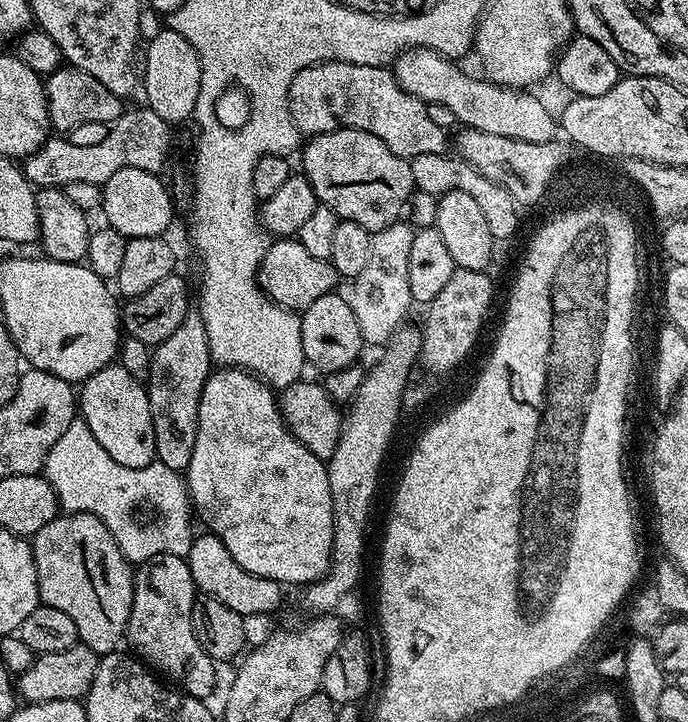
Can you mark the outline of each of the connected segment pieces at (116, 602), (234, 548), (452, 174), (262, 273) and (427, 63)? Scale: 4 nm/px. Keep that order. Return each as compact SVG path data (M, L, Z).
M70 512L67 514L57 514L53 520L46 522L46 526L42 526L42 530L38 530L30 538L32 553L34 554L34 566L38 570L38 594L40 595L40 603L46 606L54 606L54 610L62 610L62 614L66 614L74 621L74 630L78 630L78 641L85 644L90 650L94 650L96 655L102 657L107 652L117 651L121 647L121 642L125 639L128 630L128 619L130 618L132 595L135 594L134 568L128 563L126 557L122 554L122 550L118 546L118 542L114 542L114 534L110 534L110 530L106 530L106 526L94 515L93 512Z
M217 367L208 377L202 390L202 398L198 406L197 438L194 441L194 452L191 455L189 466L186 469L188 481L188 497L192 499L192 507L195 515L205 524L207 531L217 536L230 550L234 562L242 566L242 570L250 570L250 574L258 574L262 578L270 578L278 581L281 586L288 584L300 584L307 586L315 580L321 580L332 567L332 531L334 530L334 514L332 513L332 499L330 498L330 482L328 481L328 466L323 460L319 460L302 442L298 442L280 417L278 396L269 385L265 384L259 376L245 372L243 368Z
M442 152L418 154L411 157L410 163L417 193L425 192L426 195L432 196L431 198L439 198L454 190L462 190L462 194L470 194L470 198L474 198L474 202L478 202L482 206L482 214L490 226L493 241L508 240L515 234L516 227L520 224L521 212L515 198L502 186L490 182L490 178L482 178L482 174L478 174L478 170L474 170L474 166L470 166L455 154Z
M298 238L273 239L262 254L256 280L265 294L278 306L290 308L297 314L303 313L304 309L310 306L310 302L333 291L338 283L336 267L331 260L314 258L314 254L309 254Z
M409 48L394 61L396 81L414 98L425 104L450 106L457 125L474 130L486 130L486 134L502 134L502 138L514 138L522 142L549 143L558 132L558 120L542 101L531 96L531 91L505 88L479 75L467 76L459 63L440 56L429 48Z

